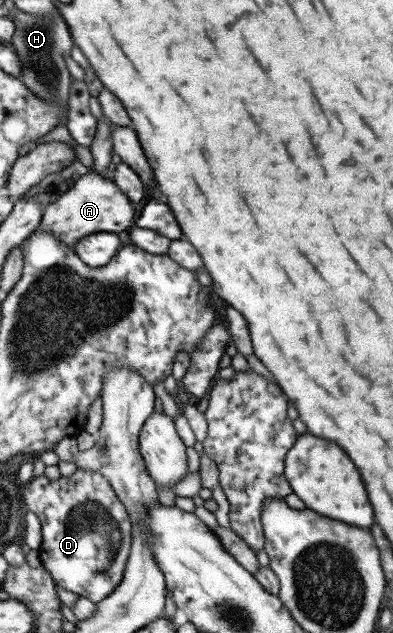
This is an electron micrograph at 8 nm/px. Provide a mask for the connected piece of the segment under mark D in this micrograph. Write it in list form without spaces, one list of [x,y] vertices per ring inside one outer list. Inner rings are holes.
[[[77,468],[70,477],[47,479],[33,478],[26,484],[21,495],[27,511],[32,511],[41,525],[41,542],[37,549],[41,566],[48,571],[54,585],[71,591],[96,603],[120,583],[131,546],[131,523],[122,502],[115,496],[108,481],[96,471]]]

